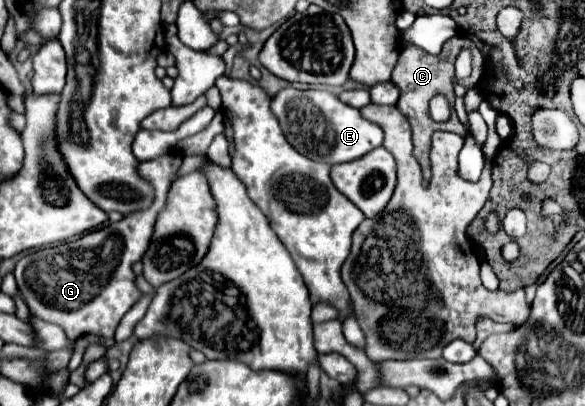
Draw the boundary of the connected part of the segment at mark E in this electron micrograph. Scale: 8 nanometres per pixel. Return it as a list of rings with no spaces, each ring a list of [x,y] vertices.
[[[283,88],[271,98],[271,110],[281,124],[287,142],[303,156],[325,164],[343,164],[357,160],[383,144],[383,130],[365,120],[361,112],[343,104],[327,90],[295,90]]]

